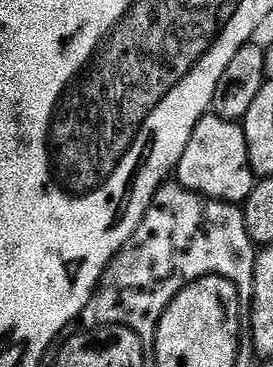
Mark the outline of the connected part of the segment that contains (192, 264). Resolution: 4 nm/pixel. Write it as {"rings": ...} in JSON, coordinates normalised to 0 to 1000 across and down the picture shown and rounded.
{"rings":[[[612,496],[557,540],[484,649],[469,649],[447,678],[407,703],[341,809],[300,847],[297,891],[348,899],[366,891],[454,888],[491,902],[516,926],[546,929],[586,888],[586,866],[601,866],[601,845],[619,828],[645,823],[645,801],[689,790],[700,766],[733,755],[780,749],[821,757],[850,768],[850,779],[864,779],[883,815],[927,815],[934,706],[938,668],[908,638],[875,559],[835,556],[821,545],[777,545],[762,534],[689,518],[670,501]]]}

